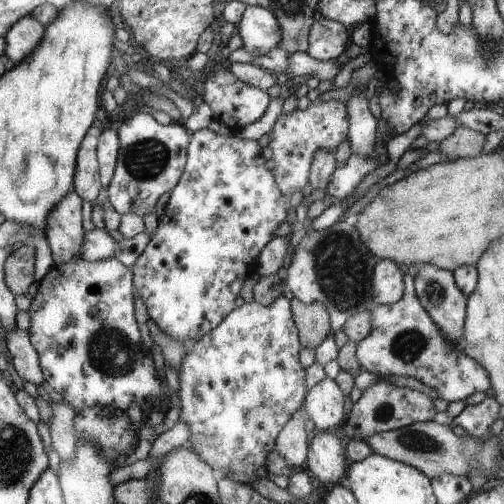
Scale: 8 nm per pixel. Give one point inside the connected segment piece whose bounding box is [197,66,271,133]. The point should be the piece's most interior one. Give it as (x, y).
(233, 102)

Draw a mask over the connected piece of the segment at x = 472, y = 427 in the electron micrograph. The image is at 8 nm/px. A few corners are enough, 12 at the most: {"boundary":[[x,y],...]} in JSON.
{"boundary":[[489,394],[476,406],[457,406],[450,428],[486,435],[500,403]]}

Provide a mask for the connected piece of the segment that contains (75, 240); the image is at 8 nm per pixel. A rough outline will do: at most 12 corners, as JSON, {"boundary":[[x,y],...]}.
{"boundary":[[72,190],[44,233],[56,265],[81,256],[86,231]]}

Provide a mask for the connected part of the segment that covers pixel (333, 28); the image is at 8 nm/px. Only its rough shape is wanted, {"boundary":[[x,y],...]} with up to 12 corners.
{"boundary":[[318,20],[310,27],[307,52],[335,60],[348,48],[341,22]]}

